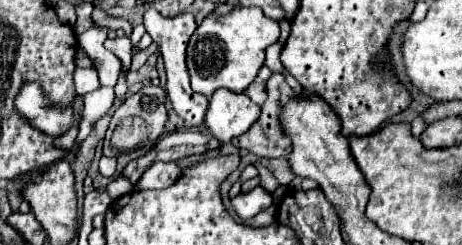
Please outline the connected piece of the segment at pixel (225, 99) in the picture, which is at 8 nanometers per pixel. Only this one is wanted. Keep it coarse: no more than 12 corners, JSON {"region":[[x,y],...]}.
{"region":[[219,88],[203,124],[221,144],[247,132],[261,108]]}

